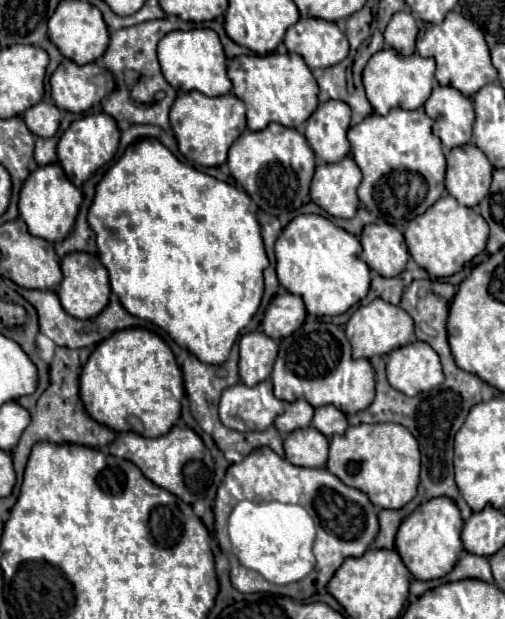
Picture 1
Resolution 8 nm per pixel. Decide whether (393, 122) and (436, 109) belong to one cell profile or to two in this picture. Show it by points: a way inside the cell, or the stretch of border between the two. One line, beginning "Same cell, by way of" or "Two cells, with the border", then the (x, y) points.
Two cells, with the border (423, 108), (425, 109), (427, 116), (429, 116), (429, 118), (433, 120), (433, 134), (437, 136), (437, 138), (439, 138), (442, 147), (446, 150)

